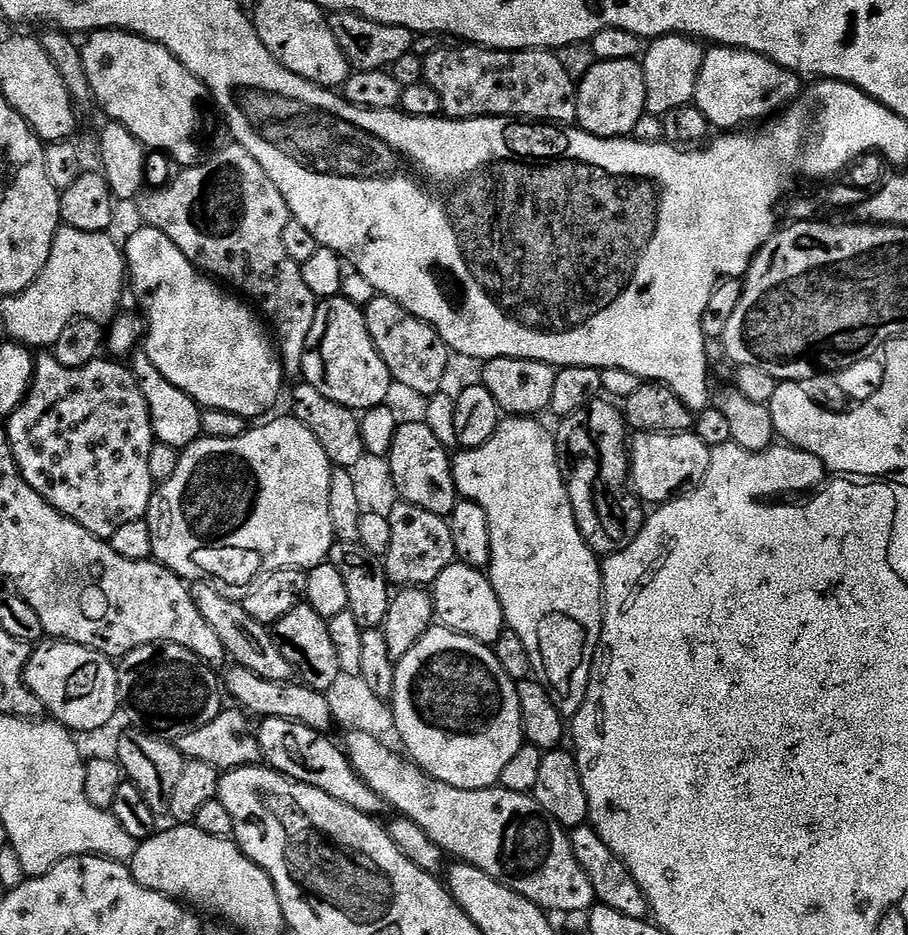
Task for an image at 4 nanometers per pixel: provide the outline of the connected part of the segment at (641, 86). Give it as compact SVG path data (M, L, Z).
M597 60L596 65L578 81L576 105L579 127L591 136L631 137L648 106L643 63L640 60Z

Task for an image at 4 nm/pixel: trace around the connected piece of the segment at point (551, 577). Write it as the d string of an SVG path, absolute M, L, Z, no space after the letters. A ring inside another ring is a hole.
M508 418L501 423L500 428L481 448L470 448L461 451L452 461L452 473L456 482L456 491L465 501L472 501L486 512L489 519L490 546L492 558L486 575L492 581L494 590L498 594L498 602L504 607L504 619L507 627L517 632L519 638L525 643L529 651L532 672L539 674L546 681L553 697L555 697L558 710L564 717L571 718L580 711L584 699L588 697L588 687L592 681L592 674L596 666L596 657L600 647L600 636L604 632L604 573L601 561L592 547L585 542L576 521L576 511L572 508L572 500L568 496L568 486L565 473L562 471L562 456L556 453L556 444L552 436L540 425L536 418Z

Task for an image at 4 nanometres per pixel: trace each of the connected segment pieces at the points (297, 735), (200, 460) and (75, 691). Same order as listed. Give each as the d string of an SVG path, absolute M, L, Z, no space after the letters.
M278 718L261 719L258 724L258 735L263 763L273 768L275 772L281 772L291 780L314 786L330 794L330 798L367 816L376 818L381 815L380 811L385 810L385 800L352 769L352 761L348 759L347 751L341 745L339 748L331 740L331 735L310 730L310 726L302 726Z
M295 418L287 419L272 420L269 424L262 425L261 428L249 427L248 431L243 432L238 438L214 438L213 436L201 438L180 452L178 470L171 478L159 485L158 495L154 500L154 511L150 516L152 555L165 568L169 568L175 576L179 576L185 582L213 584L223 586L225 589L244 587L247 589L261 578L274 574L278 570L287 568L311 570L331 557L332 545L336 540L336 531L330 516L330 482L334 466L326 458L326 450L318 446L318 438L314 438L314 434L310 434L310 430L306 430L302 422L298 422Z
M48 642L40 647L28 659L24 680L44 704L47 715L73 733L106 726L122 708L117 665L109 657L81 644Z

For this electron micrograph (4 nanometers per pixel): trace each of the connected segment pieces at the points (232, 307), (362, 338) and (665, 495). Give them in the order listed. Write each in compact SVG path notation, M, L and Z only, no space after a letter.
M140 226L129 238L128 248L126 244L126 272L130 277L131 291L132 288L136 291L139 311L146 321L148 361L170 382L174 382L178 390L194 398L205 409L217 408L249 418L260 416L275 406L286 369L277 345L269 339L270 332L265 321L239 295L225 290L215 279L194 267L186 254L182 254L182 250L178 250L178 246L162 234L162 230L147 226Z
M343 298L333 299L327 308L328 321L320 336L320 356L315 356L312 350L305 352L303 379L326 394L326 398L347 408L376 408L389 399L387 396L394 389L394 381L370 338L370 330L366 330L363 311L357 304L351 304Z
M695 431L682 434L641 432L630 444L630 484L645 505L666 504L689 486L703 484L713 459L713 449L708 448L706 442L696 436Z

